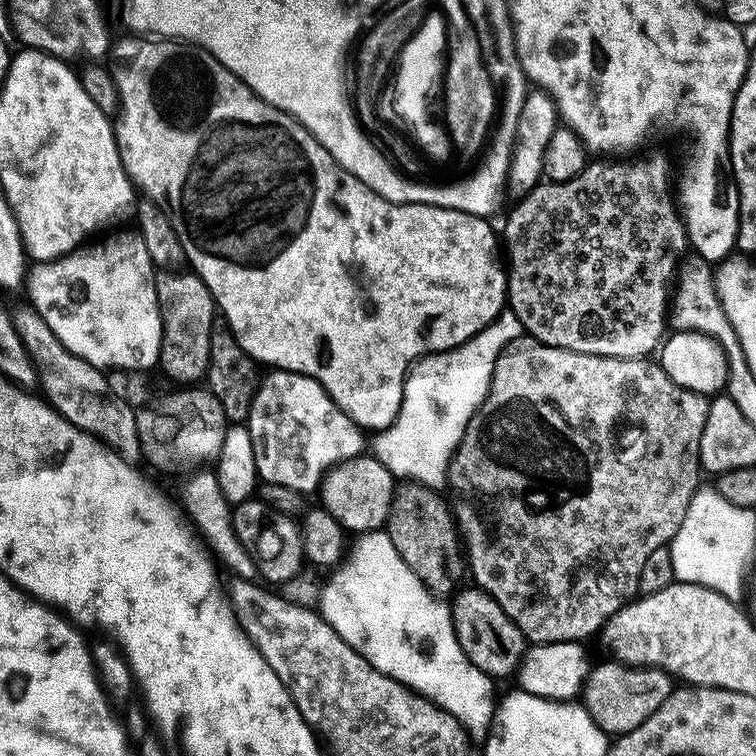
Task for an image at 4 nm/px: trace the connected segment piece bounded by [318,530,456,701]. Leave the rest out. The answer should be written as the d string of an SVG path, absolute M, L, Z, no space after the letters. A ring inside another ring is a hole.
M377 530L374 532L366 532L355 537L356 549L352 552L352 560L345 559L333 571L333 576L323 581L320 589L320 602L318 611L324 617L324 621L339 634L354 650L358 650L358 654L362 654L372 663L382 674L386 674L390 678L403 684L405 688L411 689L412 692L427 697L432 701L436 696L436 684L440 684L440 660L452 660L452 640L456 636L456 631L452 625L452 613L449 605L443 599L437 598L429 592L428 588L414 574L414 570L410 570L410 566L406 566L406 562L402 562L402 554L398 554L398 550L394 550L394 542L390 542L387 531Z

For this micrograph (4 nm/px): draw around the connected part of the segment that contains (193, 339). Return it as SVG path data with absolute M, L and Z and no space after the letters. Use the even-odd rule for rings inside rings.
M160 270L155 273L156 293L158 294L158 306L162 318L162 342L160 343L159 367L164 367L164 372L172 380L177 380L180 386L192 386L195 380L203 381L208 370L208 358L210 356L210 334L214 317L218 309L212 299L208 287L200 281L199 276L191 270Z

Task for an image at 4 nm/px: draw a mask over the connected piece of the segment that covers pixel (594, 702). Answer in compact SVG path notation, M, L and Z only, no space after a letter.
M608 658L605 664L600 664L597 668L595 665L589 671L582 689L582 704L587 708L589 714L592 715L594 723L603 732L607 734L623 734L634 730L638 726L642 726L642 722L646 722L646 718L650 718L650 714L654 714L654 710L658 710L658 706L662 706L662 702L666 702L666 698L670 698L673 690L673 677L665 672L663 668L633 666Z

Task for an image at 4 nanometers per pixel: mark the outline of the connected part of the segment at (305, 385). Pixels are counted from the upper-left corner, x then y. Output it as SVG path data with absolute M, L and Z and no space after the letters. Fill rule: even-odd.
M283 370L269 371L264 381L251 394L251 404L247 407L246 427L250 442L254 446L256 474L261 481L288 486L305 494L319 489L321 480L336 464L353 460L365 451L365 429L351 420L340 407L328 397L328 392L317 380L299 376L297 372Z

